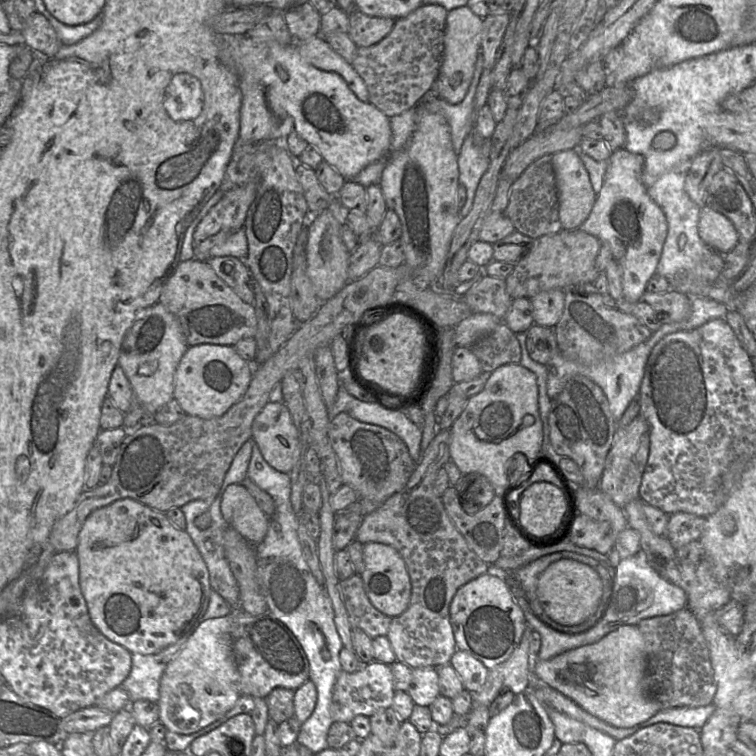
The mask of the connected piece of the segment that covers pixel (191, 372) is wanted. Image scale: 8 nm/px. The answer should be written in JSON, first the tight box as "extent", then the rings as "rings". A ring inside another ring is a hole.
{"extent":[174,346,254,419],"rings":[[[189,346],[175,372],[174,399],[187,415],[203,419],[220,417],[246,392],[254,372],[252,364],[237,354],[233,346]]]}

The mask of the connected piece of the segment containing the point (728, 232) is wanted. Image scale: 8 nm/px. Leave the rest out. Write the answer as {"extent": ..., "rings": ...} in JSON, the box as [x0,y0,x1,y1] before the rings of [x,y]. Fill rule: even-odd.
{"extent":[698,205,738,254],"rings":[[[706,205],[700,209],[698,231],[701,239],[721,254],[728,253],[738,243],[738,233],[733,223]]]}

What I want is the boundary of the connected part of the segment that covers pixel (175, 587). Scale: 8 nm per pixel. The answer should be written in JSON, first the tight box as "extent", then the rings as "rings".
{"extent":[75,498,212,655],"rings":[[[124,498],[93,511],[85,520],[78,536],[75,549],[79,560],[79,584],[85,598],[89,616],[96,628],[110,641],[126,648],[131,654],[152,655],[177,642],[203,616],[208,604],[212,587],[207,565],[186,530],[178,529],[165,512],[156,511],[134,499]]]}

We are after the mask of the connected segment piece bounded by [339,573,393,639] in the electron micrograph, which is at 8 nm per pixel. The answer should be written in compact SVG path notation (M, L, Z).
M360 574L340 580L340 593L349 622L353 628L360 628L371 639L387 636L393 618L381 613L370 602Z

